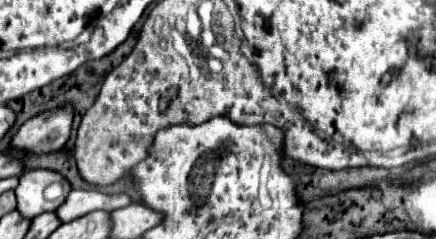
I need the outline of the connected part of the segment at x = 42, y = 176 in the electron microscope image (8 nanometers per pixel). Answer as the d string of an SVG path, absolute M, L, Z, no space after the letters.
M36 169L36 171L28 171L24 175L20 175L20 185L16 187L16 197L18 197L18 211L22 213L22 217L26 219L34 219L40 213L46 211L54 211L62 199L56 201L48 201L44 197L44 189L50 183L62 183L64 189L64 197L68 193L68 185L64 181L62 175L54 173L54 171L46 171L46 169Z

